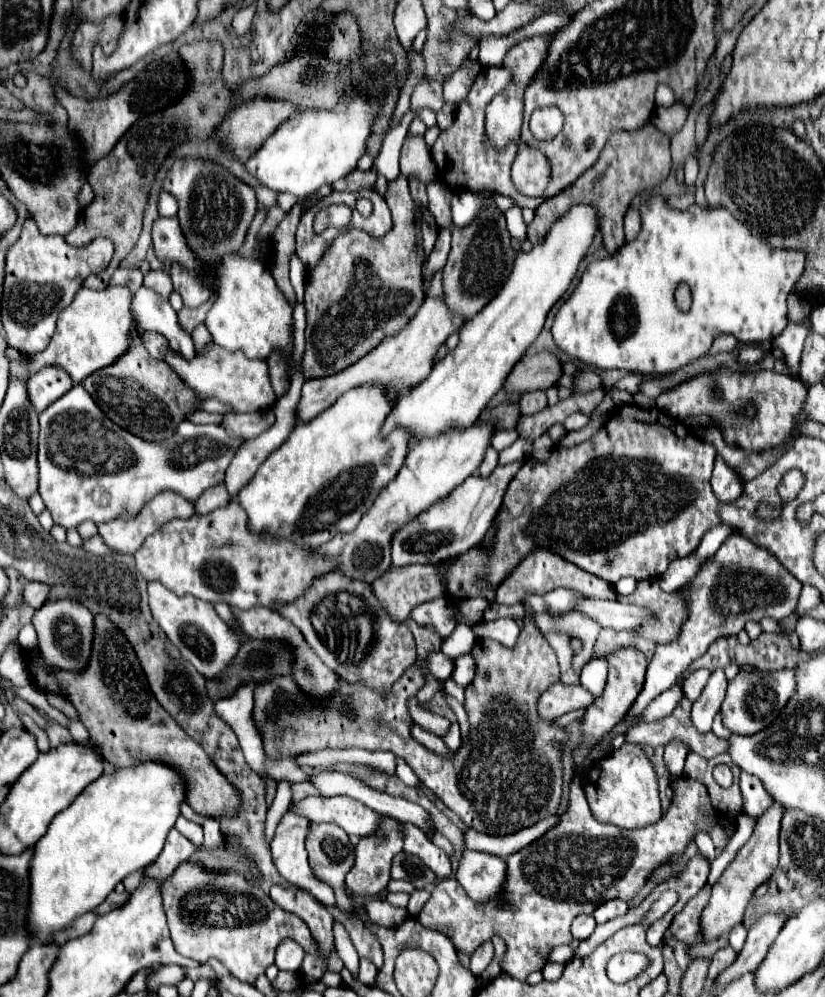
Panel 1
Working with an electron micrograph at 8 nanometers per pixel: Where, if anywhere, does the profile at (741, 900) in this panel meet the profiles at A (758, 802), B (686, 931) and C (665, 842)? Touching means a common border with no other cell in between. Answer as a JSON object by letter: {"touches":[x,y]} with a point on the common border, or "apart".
{"A":{"touches":[764,812]},"B":{"touches":[700,919]},"C":"apart"}

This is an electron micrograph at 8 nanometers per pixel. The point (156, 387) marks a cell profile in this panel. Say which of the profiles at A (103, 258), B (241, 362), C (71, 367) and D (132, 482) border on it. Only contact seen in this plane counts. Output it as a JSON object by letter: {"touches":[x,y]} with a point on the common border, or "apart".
{"A":"apart","B":{"touches":[182,379]},"C":{"touches":[117,359]},"D":{"touches":[120,426]}}

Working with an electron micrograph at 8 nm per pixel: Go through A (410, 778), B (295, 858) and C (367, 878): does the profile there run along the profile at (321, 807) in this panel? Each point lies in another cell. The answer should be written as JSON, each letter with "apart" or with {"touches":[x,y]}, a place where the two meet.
{"A":"apart","B":{"touches":[301,814]},"C":{"touches":[376,830]}}

